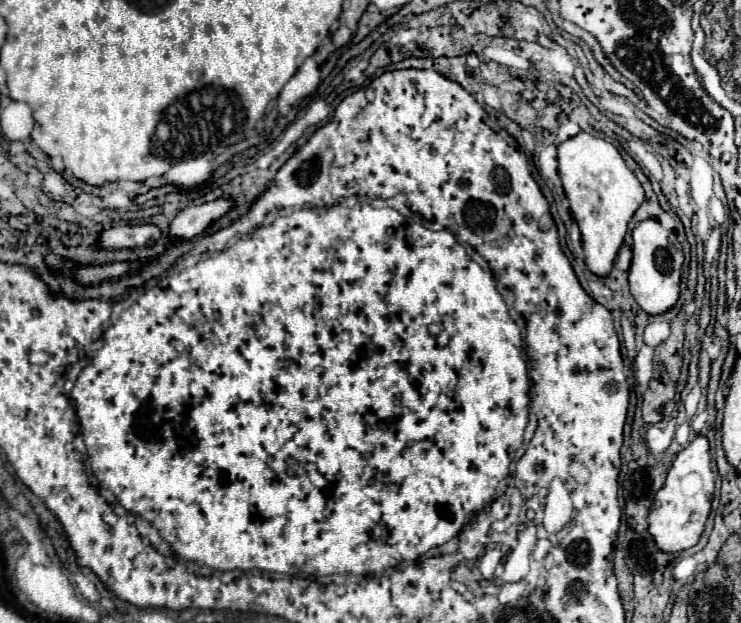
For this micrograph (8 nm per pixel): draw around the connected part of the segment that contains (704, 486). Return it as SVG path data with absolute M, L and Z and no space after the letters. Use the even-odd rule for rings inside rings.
M696 436L672 462L664 486L658 490L648 512L648 532L662 552L680 552L692 548L708 520L714 496L714 472L710 466L710 446L704 436Z

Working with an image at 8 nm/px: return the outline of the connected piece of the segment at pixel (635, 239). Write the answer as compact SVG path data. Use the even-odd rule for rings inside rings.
M665 211L656 222L648 218L638 222L636 228L632 230L632 266L630 266L630 278L628 278L630 292L638 302L638 306L648 314L662 314L670 310L680 296L680 272L682 272L684 254L675 230L675 216Z

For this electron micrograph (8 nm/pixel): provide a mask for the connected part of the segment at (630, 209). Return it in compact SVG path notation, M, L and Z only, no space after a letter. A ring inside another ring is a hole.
M580 132L558 144L558 174L582 234L586 266L598 276L608 276L618 248L624 242L628 222L644 202L644 188L616 146L588 132Z

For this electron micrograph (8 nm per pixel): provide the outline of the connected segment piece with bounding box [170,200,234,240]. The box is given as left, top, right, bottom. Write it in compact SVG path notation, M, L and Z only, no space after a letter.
M214 200L202 206L188 206L170 224L170 234L178 240L198 236L210 222L224 216L232 206L232 200Z

